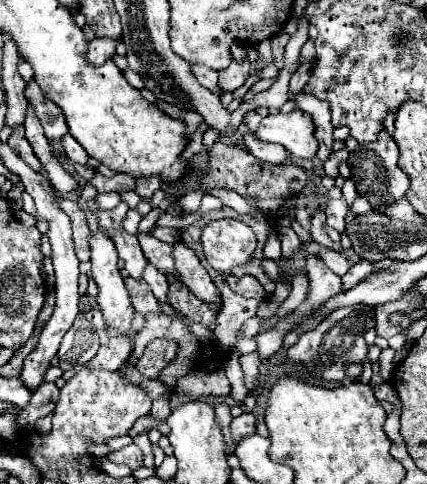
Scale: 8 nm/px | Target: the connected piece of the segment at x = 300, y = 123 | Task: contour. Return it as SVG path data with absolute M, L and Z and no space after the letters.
M279 112L277 116L267 116L255 130L257 140L277 142L297 158L313 158L317 154L317 140L313 136L315 126L305 112Z

